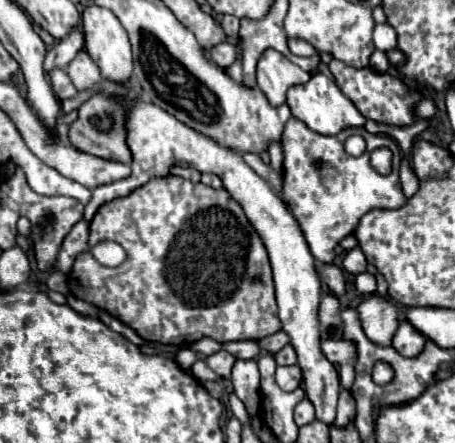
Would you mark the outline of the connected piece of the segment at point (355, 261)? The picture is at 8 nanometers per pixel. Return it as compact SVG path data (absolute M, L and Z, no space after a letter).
M353 248L347 252L345 260L343 260L343 268L351 274L361 274L367 270L367 258L363 254L361 248Z

